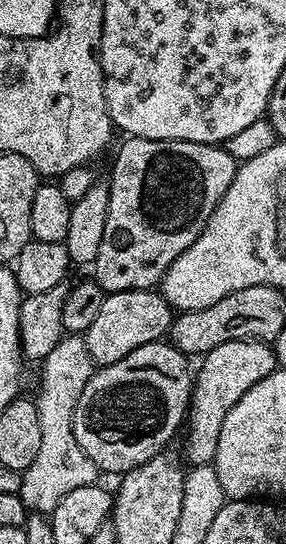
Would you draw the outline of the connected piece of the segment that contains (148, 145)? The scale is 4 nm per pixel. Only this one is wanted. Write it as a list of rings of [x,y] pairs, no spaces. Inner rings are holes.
[[[126,136],[124,140],[113,161],[113,174],[107,178],[107,227],[103,243],[99,243],[99,255],[91,266],[92,280],[106,294],[160,286],[171,263],[175,263],[175,259],[183,255],[183,251],[187,251],[187,247],[191,247],[191,243],[195,243],[205,230],[209,216],[223,199],[231,179],[235,179],[239,164],[221,145],[156,141],[131,136]]]

